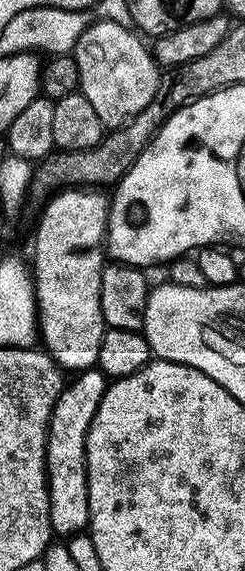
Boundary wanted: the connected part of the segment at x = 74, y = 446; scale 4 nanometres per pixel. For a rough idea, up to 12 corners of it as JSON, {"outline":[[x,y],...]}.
{"outline":[[101,370],[65,385],[48,429],[50,520],[90,526],[88,437],[110,385]]}

